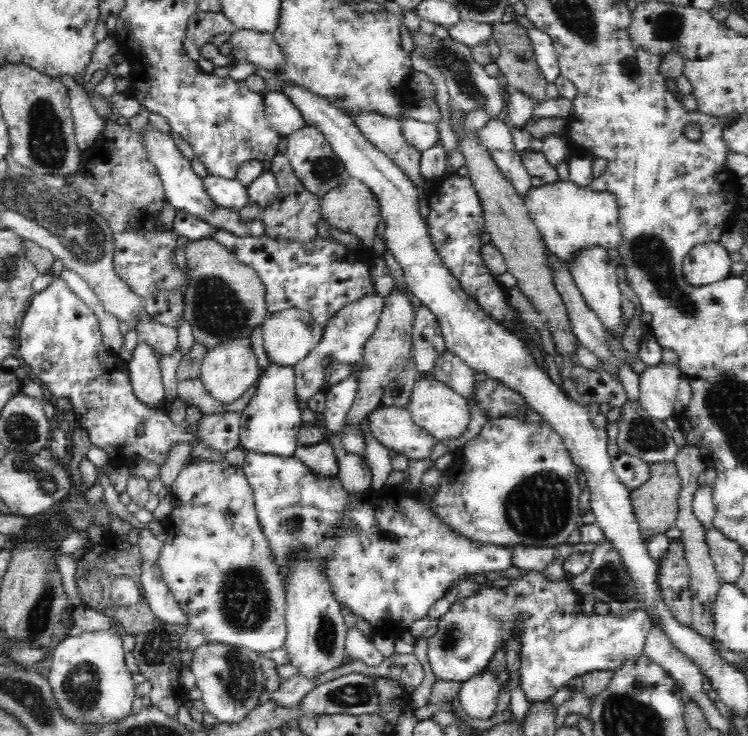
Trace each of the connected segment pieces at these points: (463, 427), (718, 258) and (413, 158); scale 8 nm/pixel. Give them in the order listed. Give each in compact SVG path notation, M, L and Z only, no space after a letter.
M422 376L412 390L412 398L407 411L411 414L414 424L426 429L436 437L436 442L448 442L460 438L467 430L471 421L471 410L467 401L438 380L428 380Z
M698 244L683 261L683 278L691 286L701 287L730 277L732 262L720 244Z
M358 113L353 116L353 121L380 152L389 156L416 186L422 187L421 152L406 142L400 121L378 113Z

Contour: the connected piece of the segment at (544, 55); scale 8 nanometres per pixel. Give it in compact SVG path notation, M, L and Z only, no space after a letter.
M536 27L528 29L531 44L535 53L535 59L540 69L540 73L544 75L547 83L554 83L556 78L561 74L559 70L559 62L557 53L550 37L542 31L538 31Z

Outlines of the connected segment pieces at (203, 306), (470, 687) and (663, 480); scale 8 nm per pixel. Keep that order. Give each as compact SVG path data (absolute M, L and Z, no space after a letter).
M210 237L189 241L180 251L180 258L190 267L190 282L182 294L184 316L193 329L195 342L210 351L228 340L250 338L254 328L268 315L266 288L256 271L239 262L228 249Z
M487 668L461 683L459 699L470 718L486 720L494 714L501 684Z
M674 460L670 462L648 463L648 480L640 484L638 488L630 491L628 498L632 505L632 511L636 515L639 524L641 537L644 543L655 535L666 534L666 532L676 526L677 514L679 511L678 499L681 489L681 478Z

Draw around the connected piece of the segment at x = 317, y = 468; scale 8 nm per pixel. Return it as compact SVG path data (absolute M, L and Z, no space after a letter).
M325 440L318 444L298 445L295 457L299 458L314 474L332 478L338 474L338 461L332 445Z

